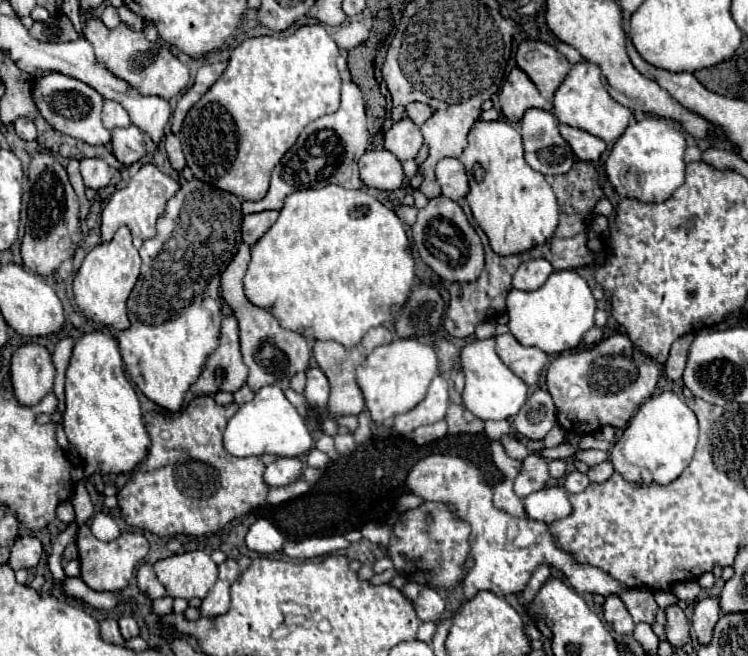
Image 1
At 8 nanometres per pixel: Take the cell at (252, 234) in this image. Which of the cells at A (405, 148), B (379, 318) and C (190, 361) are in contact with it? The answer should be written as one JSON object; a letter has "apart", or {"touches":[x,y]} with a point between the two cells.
{"A":"apart","B":{"touches":[267,230]},"C":{"touches":[240,229]}}

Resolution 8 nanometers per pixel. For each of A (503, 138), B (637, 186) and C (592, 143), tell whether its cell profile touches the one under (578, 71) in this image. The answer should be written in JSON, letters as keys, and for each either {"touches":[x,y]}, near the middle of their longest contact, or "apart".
{"A":"apart","B":{"touches":[622,132]},"C":{"touches":[587,132]}}

